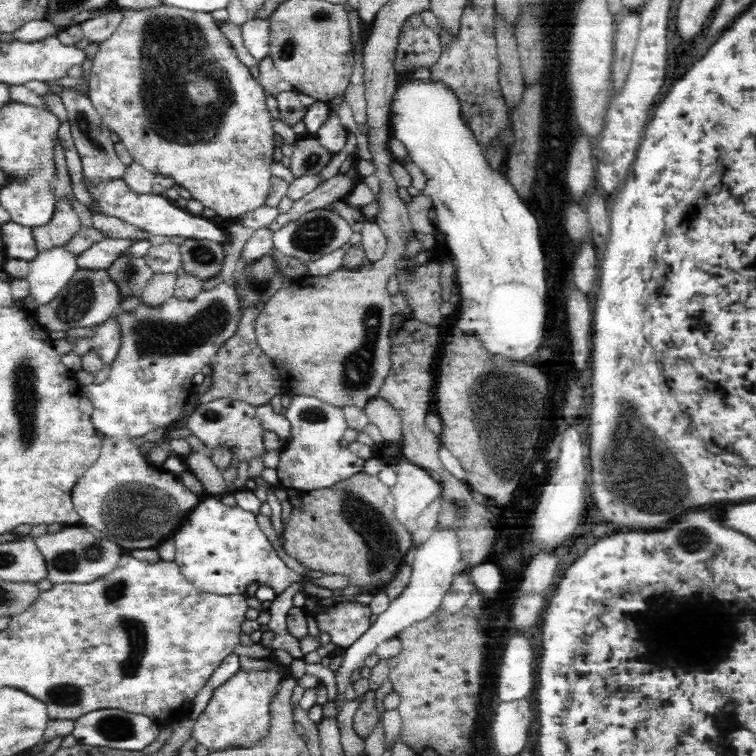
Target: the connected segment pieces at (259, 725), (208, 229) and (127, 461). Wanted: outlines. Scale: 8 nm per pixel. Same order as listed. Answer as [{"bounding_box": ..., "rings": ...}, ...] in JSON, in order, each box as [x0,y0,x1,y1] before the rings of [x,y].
[{"bounding_box":[191,656,290,753],"rings":[[[268,656],[268,666],[262,670],[241,668],[224,684],[212,690],[204,711],[194,719],[191,737],[210,753],[228,750],[250,750],[270,738],[272,728],[272,702],[281,694],[282,684],[290,677],[290,666]]]},{"bounding_box":[88,180,230,245],"rings":[[[122,180],[114,182],[112,185],[101,187],[96,191],[88,190],[97,202],[96,207],[91,210],[92,213],[108,213],[108,215],[120,217],[124,222],[149,233],[153,240],[180,236],[180,238],[190,240],[210,240],[223,245],[230,243],[230,235],[222,226],[218,226],[216,222],[210,221],[209,218],[204,218],[202,214],[195,215],[176,206],[172,203],[172,200],[164,195],[131,196],[131,194],[126,193],[126,187],[124,187]]]},{"bounding_box":[72,438,203,552],"rings":[[[102,438],[102,447],[94,464],[75,482],[72,502],[81,517],[82,525],[94,527],[105,538],[118,543],[127,552],[138,549],[154,549],[172,539],[195,506],[203,499],[188,489],[180,475],[166,472],[162,467],[150,465],[142,457],[132,441],[118,438]]]}]

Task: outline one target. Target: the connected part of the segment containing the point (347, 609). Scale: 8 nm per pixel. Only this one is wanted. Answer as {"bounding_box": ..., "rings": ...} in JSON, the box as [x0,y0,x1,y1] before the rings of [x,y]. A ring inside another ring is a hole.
{"bounding_box":[306,596,372,649],"rings":[[[307,596],[306,610],[313,615],[322,635],[327,637],[330,647],[348,649],[356,644],[372,626],[372,610],[358,601],[334,605],[334,610],[319,610],[319,599]]]}

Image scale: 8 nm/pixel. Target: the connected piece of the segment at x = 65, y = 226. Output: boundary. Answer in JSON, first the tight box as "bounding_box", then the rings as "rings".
{"bounding_box":[32,194,81,254],"rings":[[[74,194],[62,196],[57,201],[50,224],[42,228],[32,228],[37,254],[63,247],[81,228],[74,208]]]}

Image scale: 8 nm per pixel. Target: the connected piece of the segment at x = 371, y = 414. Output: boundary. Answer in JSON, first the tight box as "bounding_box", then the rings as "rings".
{"bounding_box":[365,398,404,446],"rings":[[[378,398],[365,409],[369,423],[374,424],[386,446],[402,445],[404,439],[401,417],[386,402]]]}

